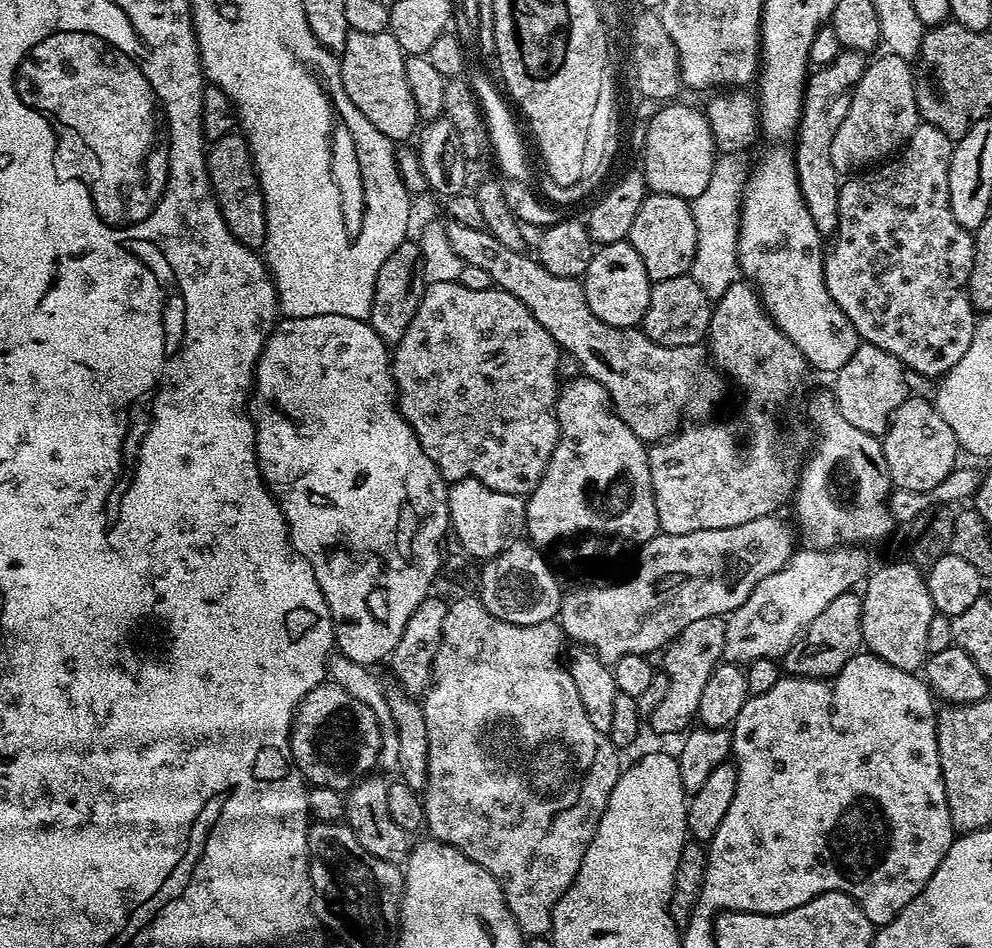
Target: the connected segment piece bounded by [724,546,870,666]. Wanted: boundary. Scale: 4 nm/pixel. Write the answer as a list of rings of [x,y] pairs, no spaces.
[[[837,546],[835,548],[826,548],[817,550],[805,547],[804,552],[800,550],[793,551],[792,556],[788,559],[782,568],[758,582],[754,590],[750,590],[750,598],[742,602],[726,616],[726,642],[724,643],[724,660],[733,664],[747,666],[753,660],[758,658],[780,658],[785,652],[792,649],[792,645],[803,637],[807,632],[810,622],[838,598],[838,594],[846,594],[853,591],[857,586],[865,583],[869,575],[868,552],[864,546]]]

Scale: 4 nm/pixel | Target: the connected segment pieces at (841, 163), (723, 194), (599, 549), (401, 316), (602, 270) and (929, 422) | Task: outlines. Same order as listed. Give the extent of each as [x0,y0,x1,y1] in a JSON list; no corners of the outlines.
[[830,53,921,175],[691,150,751,301],[526,374,660,564],[370,239,425,346],[582,240,653,328],[882,394,958,490]]

